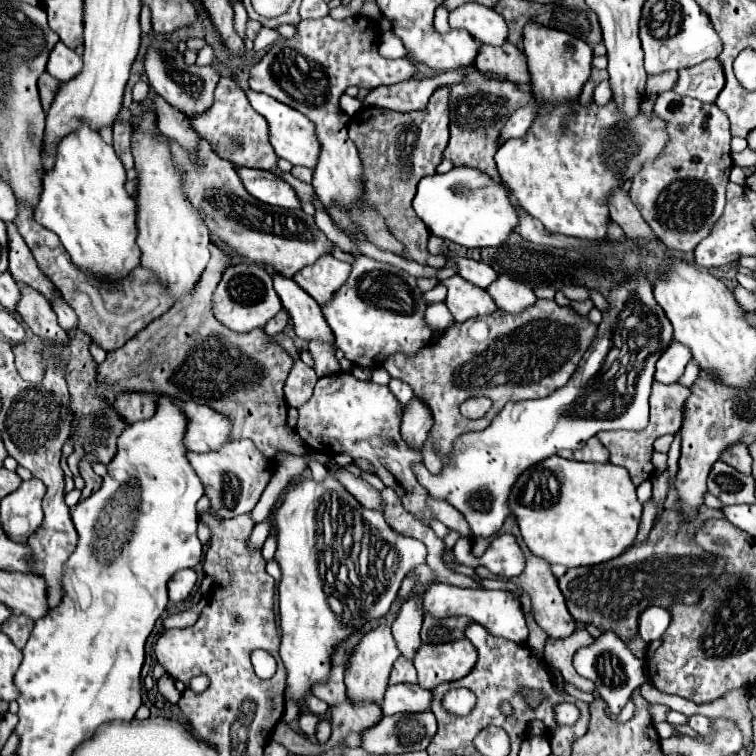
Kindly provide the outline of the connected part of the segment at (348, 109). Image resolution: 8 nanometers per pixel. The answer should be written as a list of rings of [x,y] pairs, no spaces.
[[[347,93],[339,99],[339,105],[341,105],[341,109],[347,113],[347,115],[355,115],[361,107],[363,107],[363,103],[359,101],[359,99],[355,99],[355,97],[349,97]]]

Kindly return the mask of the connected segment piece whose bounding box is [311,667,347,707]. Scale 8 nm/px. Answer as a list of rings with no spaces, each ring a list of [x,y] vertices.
[[[333,667],[331,675],[329,675],[329,681],[321,683],[319,687],[315,685],[311,693],[317,699],[325,701],[329,707],[335,705],[335,703],[343,703],[343,699],[347,697],[345,695],[345,685],[343,685],[343,675],[345,675],[345,667]]]

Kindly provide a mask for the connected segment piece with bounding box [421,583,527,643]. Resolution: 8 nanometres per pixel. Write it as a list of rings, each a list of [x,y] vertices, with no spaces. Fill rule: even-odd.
[[[433,583],[427,587],[427,591],[421,595],[421,607],[423,615],[431,617],[451,617],[451,615],[467,615],[479,625],[483,625],[489,633],[505,637],[515,643],[527,641],[527,627],[523,613],[519,609],[519,603],[507,595],[507,591],[487,591],[487,589],[461,589],[455,585],[445,583]]]

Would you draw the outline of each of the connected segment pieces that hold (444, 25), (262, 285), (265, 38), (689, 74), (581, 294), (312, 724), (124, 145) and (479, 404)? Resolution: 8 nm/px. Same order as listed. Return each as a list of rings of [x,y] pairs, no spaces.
[[[439,7],[437,11],[435,11],[435,29],[439,31],[439,33],[447,33],[447,31],[451,31],[451,27],[449,27],[449,23],[447,23],[447,11],[443,9],[443,7]]]
[[[253,263],[231,265],[221,283],[213,293],[213,313],[215,317],[233,331],[251,331],[257,327],[265,327],[269,319],[273,319],[283,309],[279,295],[273,289],[273,279],[265,267]]]
[[[263,27],[263,29],[259,31],[259,35],[255,37],[255,51],[267,49],[267,47],[273,45],[277,39],[279,39],[279,31],[273,31],[273,29]]]
[[[707,59],[695,67],[685,67],[679,71],[679,81],[675,91],[699,99],[703,103],[713,103],[721,89],[725,87],[725,73],[717,59]]]
[[[565,287],[563,293],[571,301],[585,301],[585,299],[589,299],[589,289],[585,289],[585,287]]]
[[[305,711],[303,715],[301,715],[301,719],[299,719],[299,727],[303,729],[303,733],[305,735],[315,735],[315,731],[317,731],[317,725],[321,723],[321,719],[317,717],[317,715],[313,715],[313,713],[309,713],[309,711]]]
[[[115,123],[113,125],[113,147],[115,147],[115,153],[119,155],[121,163],[125,165],[125,169],[133,169],[133,155],[131,155],[131,125],[127,123]]]
[[[471,397],[465,403],[461,403],[461,415],[471,417],[471,419],[479,419],[481,415],[485,415],[491,407],[491,399],[487,397]]]

